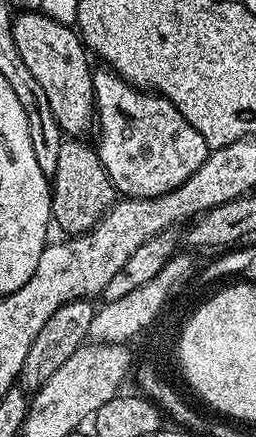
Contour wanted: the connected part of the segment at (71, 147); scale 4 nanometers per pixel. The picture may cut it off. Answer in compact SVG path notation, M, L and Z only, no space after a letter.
M63 140L60 144L60 156L56 163L56 172L52 176L50 187L50 213L55 227L58 226L66 236L87 234L101 218L110 211L116 201L116 191L97 149L86 140Z

